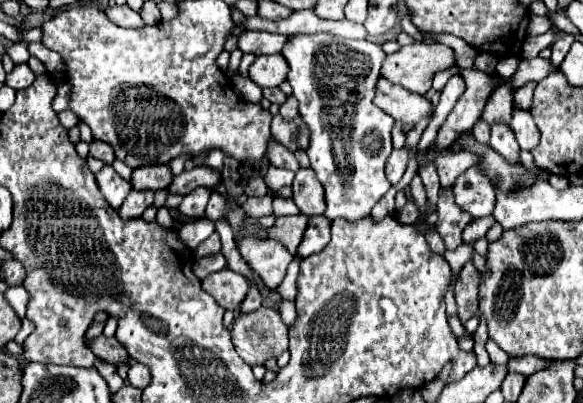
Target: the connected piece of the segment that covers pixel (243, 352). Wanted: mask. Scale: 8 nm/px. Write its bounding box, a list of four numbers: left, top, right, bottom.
[232,307,288,367]

